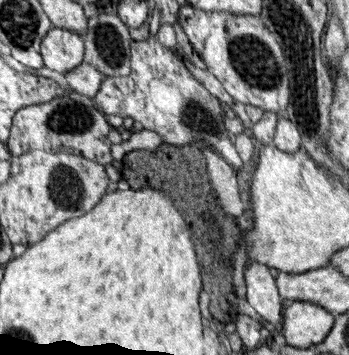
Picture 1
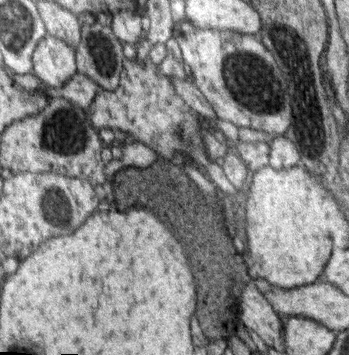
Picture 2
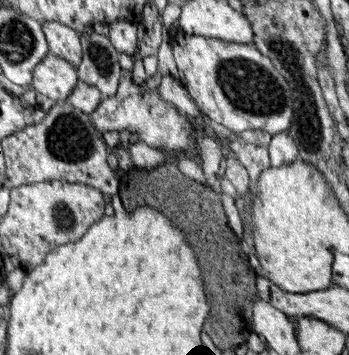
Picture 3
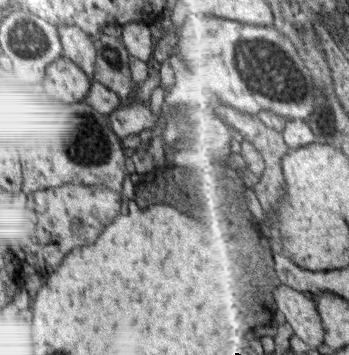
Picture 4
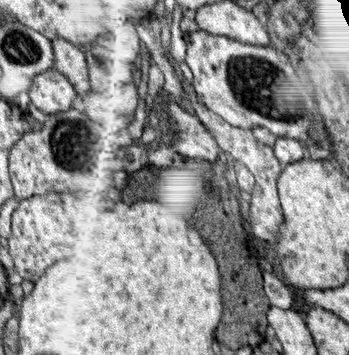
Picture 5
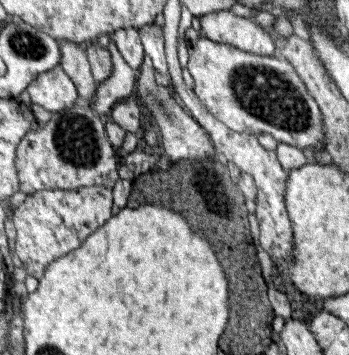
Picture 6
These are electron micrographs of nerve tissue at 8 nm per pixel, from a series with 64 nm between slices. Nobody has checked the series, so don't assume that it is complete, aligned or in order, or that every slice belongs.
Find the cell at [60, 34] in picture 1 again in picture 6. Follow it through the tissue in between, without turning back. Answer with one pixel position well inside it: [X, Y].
[53, 90]

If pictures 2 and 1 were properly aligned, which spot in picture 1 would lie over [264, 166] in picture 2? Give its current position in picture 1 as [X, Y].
[273, 146]

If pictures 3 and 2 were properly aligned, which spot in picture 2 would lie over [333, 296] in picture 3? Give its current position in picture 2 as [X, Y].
[329, 294]

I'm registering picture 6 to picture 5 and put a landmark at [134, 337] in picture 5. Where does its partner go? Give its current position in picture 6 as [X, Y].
[134, 342]

